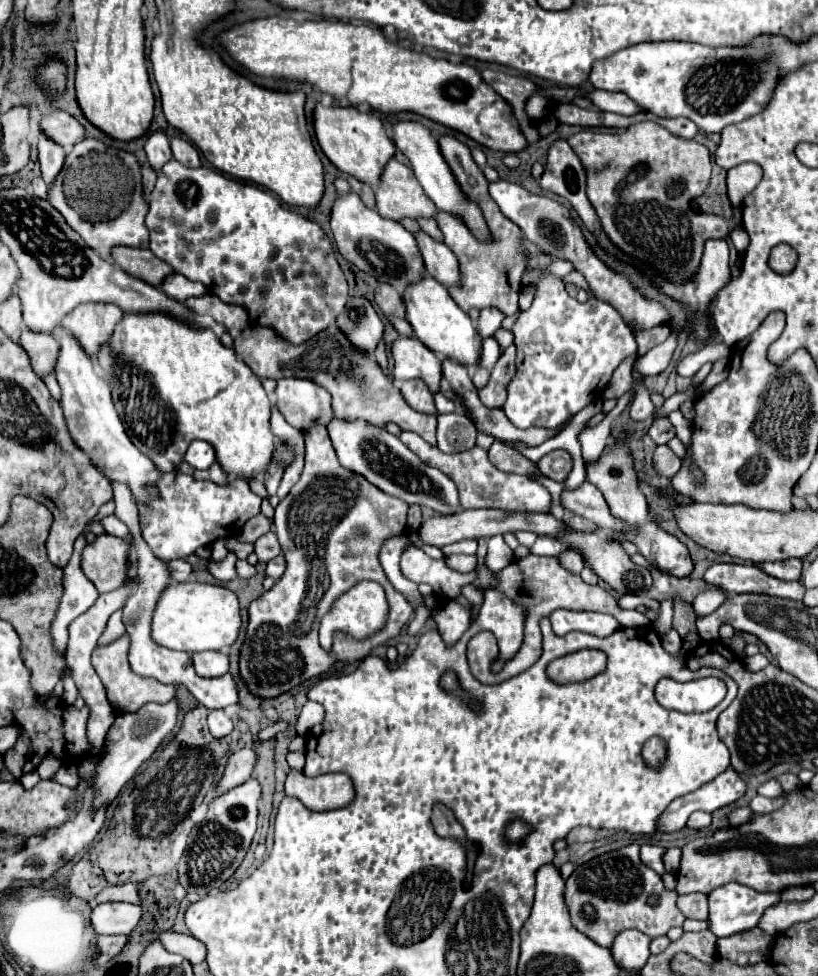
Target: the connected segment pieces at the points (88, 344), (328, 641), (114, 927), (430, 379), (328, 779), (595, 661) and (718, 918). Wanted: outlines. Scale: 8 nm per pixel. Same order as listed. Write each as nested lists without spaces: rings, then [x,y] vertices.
[[[89,302],[81,304],[65,318],[63,328],[81,344],[87,354],[97,354],[111,342],[115,326],[121,322],[123,312],[119,306]]]
[[[363,580],[340,596],[333,604],[331,612],[323,617],[319,627],[319,642],[325,650],[330,650],[337,632],[343,632],[347,638],[353,638],[353,640],[365,640],[383,630],[387,622],[387,614],[389,614],[389,606],[387,606],[383,588],[377,582]]]
[[[105,902],[93,908],[91,926],[97,934],[129,934],[141,918],[141,906]]]
[[[399,336],[393,342],[391,352],[395,360],[395,368],[393,368],[395,378],[403,378],[403,380],[419,378],[427,384],[431,394],[441,392],[443,372],[441,372],[441,358],[437,354],[433,354],[419,340],[405,336]]]
[[[291,770],[285,782],[285,794],[299,798],[309,810],[333,810],[353,800],[353,784],[347,774],[305,778],[303,772]]]
[[[584,649],[575,652],[573,656],[565,656],[549,664],[549,676],[557,680],[557,684],[583,681],[599,674],[601,668],[606,668],[607,656],[599,650]]]
[[[737,882],[719,886],[709,894],[709,930],[717,938],[729,936],[729,932],[751,930],[757,926],[765,908],[777,902],[777,892],[757,892]]]

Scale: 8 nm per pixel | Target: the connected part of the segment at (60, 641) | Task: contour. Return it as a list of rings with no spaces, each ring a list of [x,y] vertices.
[[[86,530],[75,541],[72,557],[63,569],[61,602],[51,622],[51,638],[53,638],[53,648],[57,652],[65,652],[67,626],[77,616],[81,616],[99,596],[97,590],[91,586],[91,582],[85,578],[80,566],[81,552],[87,544],[85,533]]]

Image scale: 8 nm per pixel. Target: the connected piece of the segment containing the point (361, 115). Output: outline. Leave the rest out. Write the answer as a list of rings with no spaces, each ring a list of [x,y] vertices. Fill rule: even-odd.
[[[317,104],[315,108],[315,134],[325,156],[345,174],[369,184],[379,186],[381,174],[387,162],[395,154],[395,144],[387,136],[385,126],[371,112],[357,112],[353,106],[337,106],[325,108]]]

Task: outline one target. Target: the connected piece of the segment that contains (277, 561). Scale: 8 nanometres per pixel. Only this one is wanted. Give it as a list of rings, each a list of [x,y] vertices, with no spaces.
[[[279,554],[267,562],[267,576],[269,578],[279,580],[283,576],[283,572],[285,572],[285,556],[283,554]]]

